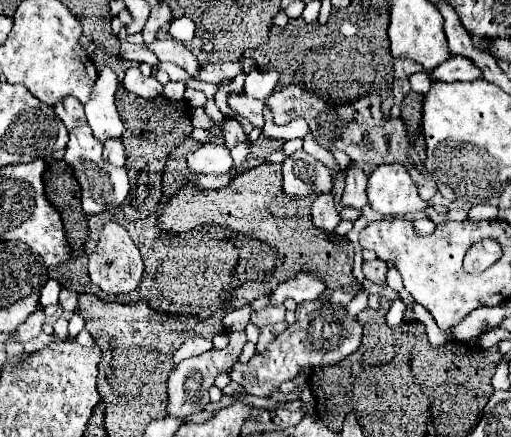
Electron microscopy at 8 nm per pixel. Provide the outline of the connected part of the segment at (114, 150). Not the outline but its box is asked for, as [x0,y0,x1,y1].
[104,138,124,166]

